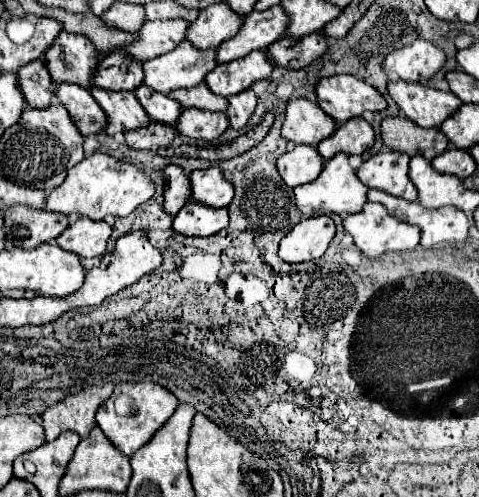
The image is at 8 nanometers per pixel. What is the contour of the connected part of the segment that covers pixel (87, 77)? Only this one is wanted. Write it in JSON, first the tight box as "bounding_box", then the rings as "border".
{"bounding_box":[44,31,100,89],"border":[[[62,31],[54,45],[46,51],[44,61],[56,83],[76,83],[84,89],[92,87],[94,71],[100,63],[96,47],[86,35]]]}

